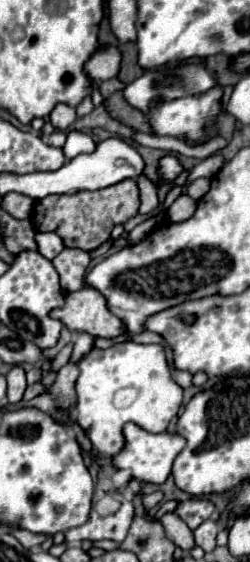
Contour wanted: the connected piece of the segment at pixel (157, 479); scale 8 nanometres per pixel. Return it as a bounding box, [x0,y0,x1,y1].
[114,423,186,483]

